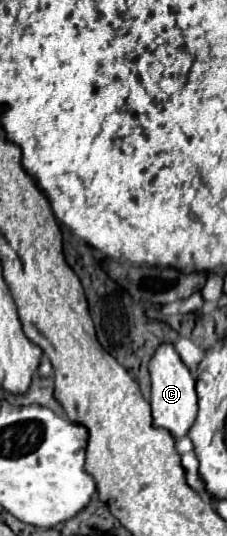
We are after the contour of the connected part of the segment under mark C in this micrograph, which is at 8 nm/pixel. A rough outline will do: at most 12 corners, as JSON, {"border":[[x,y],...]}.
{"border":[[171,343],[149,361],[155,427],[185,437],[195,379]]}

